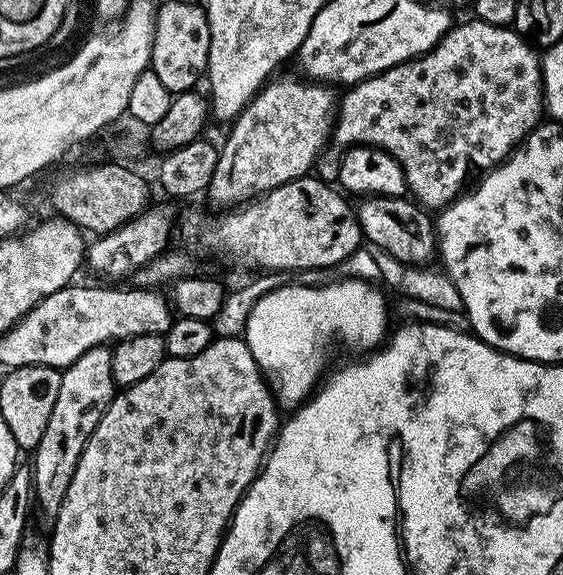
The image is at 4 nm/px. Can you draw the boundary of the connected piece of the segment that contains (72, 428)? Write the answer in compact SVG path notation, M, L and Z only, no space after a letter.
M101 346L86 350L86 354L78 358L78 362L60 372L58 398L54 401L50 423L42 433L42 442L38 442L34 450L33 456L36 457L30 461L34 520L40 523L44 534L50 534L54 530L58 510L62 510L66 490L70 490L74 470L78 470L78 458L82 458L82 450L86 450L90 434L94 434L98 422L102 422L102 414L106 414L117 391L112 370L111 347Z

